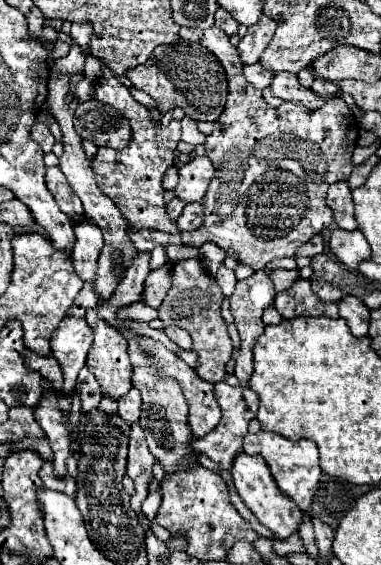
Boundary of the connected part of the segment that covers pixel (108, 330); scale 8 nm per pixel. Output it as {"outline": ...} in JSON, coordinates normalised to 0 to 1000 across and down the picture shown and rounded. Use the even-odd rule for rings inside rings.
{"outline":[[[247,547],[226,550],[226,572],[247,586],[247,607],[236,614],[226,646],[231,646],[236,660],[257,671],[268,703],[289,703],[289,706],[310,710],[320,699],[331,699],[346,688],[346,674],[341,674],[341,667],[346,667],[346,646],[341,646],[341,635],[336,635],[336,607],[331,607],[325,593],[310,582],[294,582],[278,568],[268,568],[252,558]]]}

